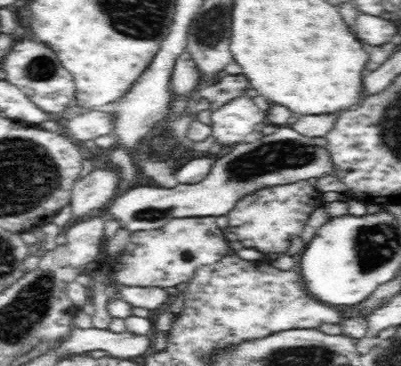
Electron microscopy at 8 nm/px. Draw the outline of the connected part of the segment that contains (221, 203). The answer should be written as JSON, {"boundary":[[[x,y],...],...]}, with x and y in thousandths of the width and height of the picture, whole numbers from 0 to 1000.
{"boundary":[[[693,344],[691,361],[681,366],[631,372],[611,388],[626,393],[581,396],[561,426],[534,437],[516,486],[491,503],[439,503],[426,514],[347,508],[299,525],[282,544],[287,557],[277,563],[277,590],[297,601],[302,620],[324,631],[382,628],[392,617],[411,617],[421,596],[561,590],[586,568],[601,541],[671,508],[726,503],[813,478],[833,481],[825,475],[835,470],[830,451],[808,402],[791,399],[781,377],[746,366],[723,344]]]}

